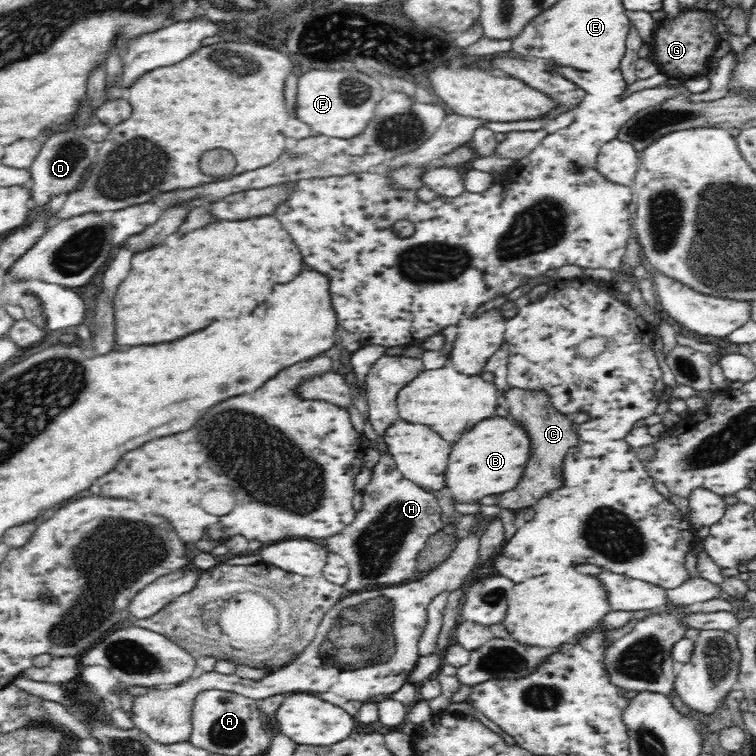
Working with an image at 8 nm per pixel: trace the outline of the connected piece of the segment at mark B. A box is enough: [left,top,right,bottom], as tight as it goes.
[446,415,532,502]

